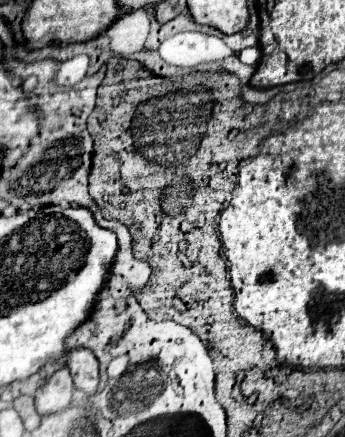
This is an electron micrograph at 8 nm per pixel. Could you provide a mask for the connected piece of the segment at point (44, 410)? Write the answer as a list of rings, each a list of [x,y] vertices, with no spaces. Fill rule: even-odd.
[[[60,368],[54,372],[48,382],[36,394],[36,410],[40,416],[62,412],[72,404],[74,396],[74,382],[68,368]]]

